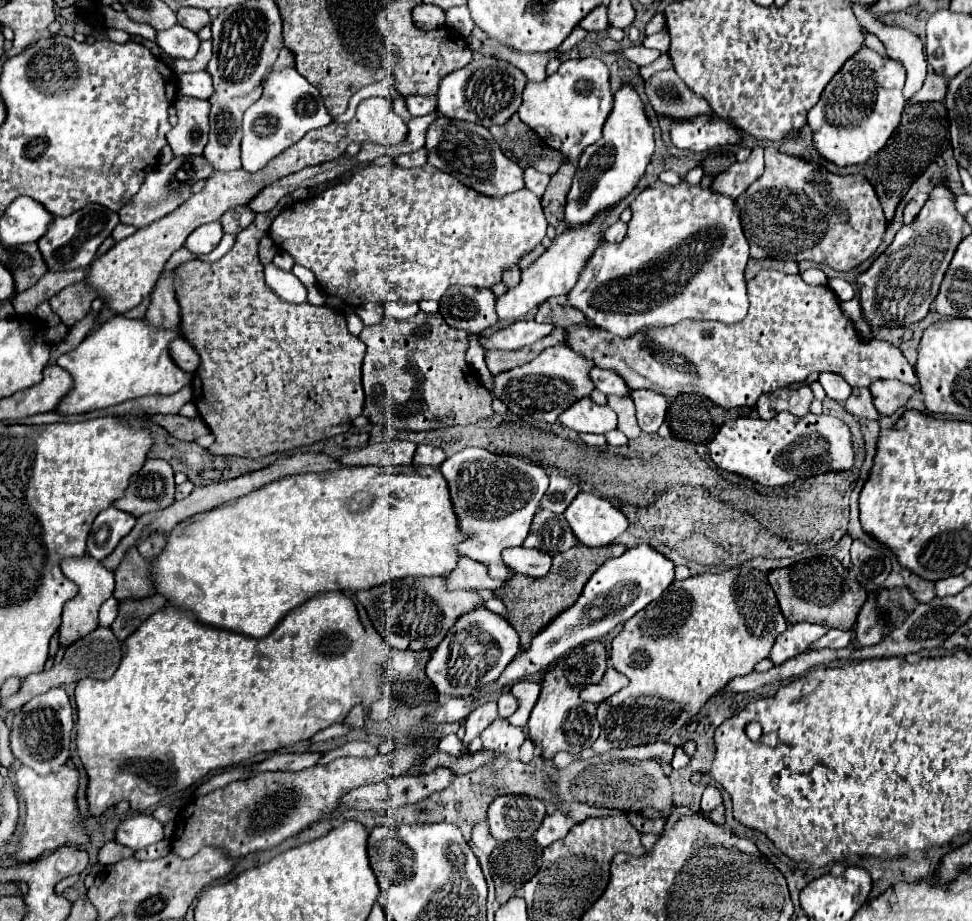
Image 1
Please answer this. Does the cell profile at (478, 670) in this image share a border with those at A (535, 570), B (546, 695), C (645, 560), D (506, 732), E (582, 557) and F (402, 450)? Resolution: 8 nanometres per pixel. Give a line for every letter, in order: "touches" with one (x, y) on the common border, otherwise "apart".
A: apart
B: apart
C: touches (504, 669)
D: apart
E: touches (516, 631)
F: apart

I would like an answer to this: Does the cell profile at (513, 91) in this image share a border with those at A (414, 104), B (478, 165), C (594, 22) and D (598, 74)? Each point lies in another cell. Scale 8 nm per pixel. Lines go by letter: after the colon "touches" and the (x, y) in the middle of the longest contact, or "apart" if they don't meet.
A: touches (436, 104)
B: touches (462, 119)
C: apart
D: touches (521, 96)

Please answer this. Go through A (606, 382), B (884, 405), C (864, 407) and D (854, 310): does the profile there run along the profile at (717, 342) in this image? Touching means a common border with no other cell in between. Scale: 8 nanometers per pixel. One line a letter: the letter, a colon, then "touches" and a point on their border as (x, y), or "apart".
A: touches (616, 373)
B: touches (893, 378)
C: touches (861, 387)
D: touches (844, 313)

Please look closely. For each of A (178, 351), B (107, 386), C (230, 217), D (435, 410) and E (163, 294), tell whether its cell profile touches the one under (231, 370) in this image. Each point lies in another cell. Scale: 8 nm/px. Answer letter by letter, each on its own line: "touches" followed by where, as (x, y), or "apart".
A: touches (196, 351)
B: touches (180, 329)
C: touches (248, 225)
D: touches (361, 372)
E: touches (176, 296)

